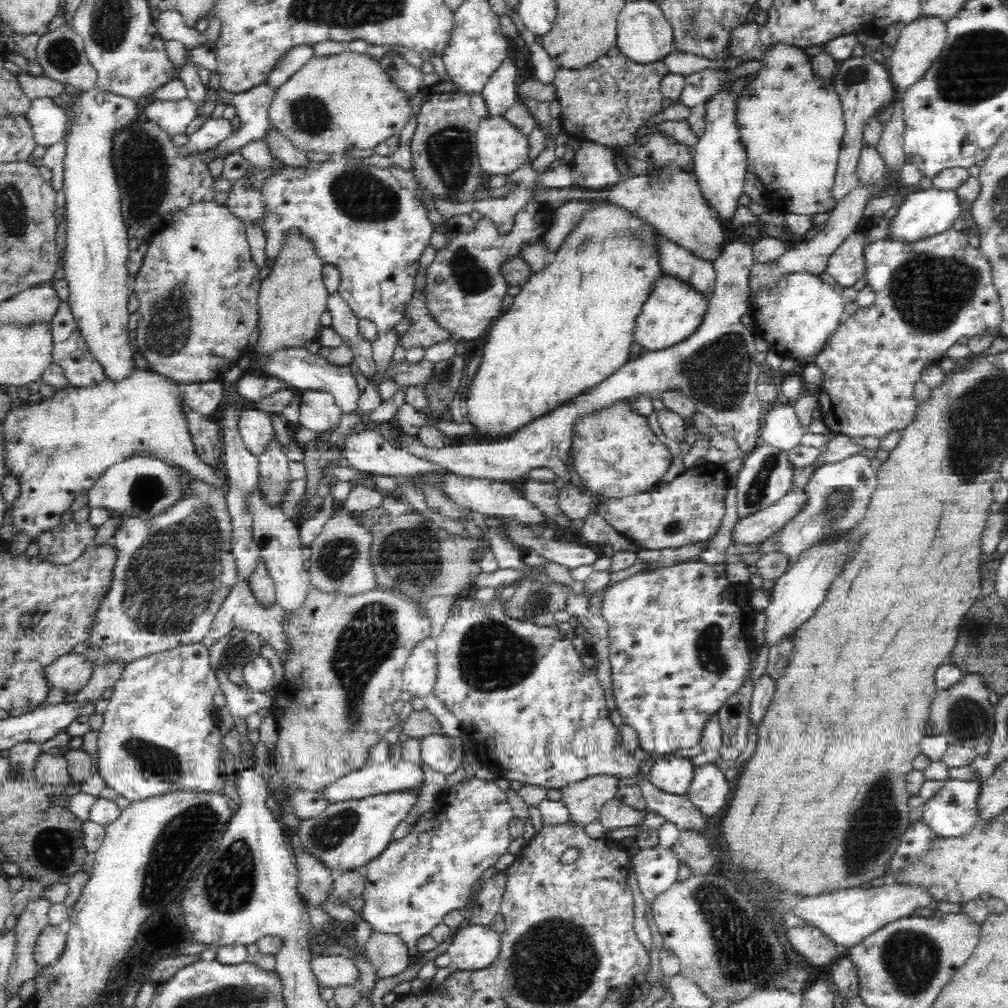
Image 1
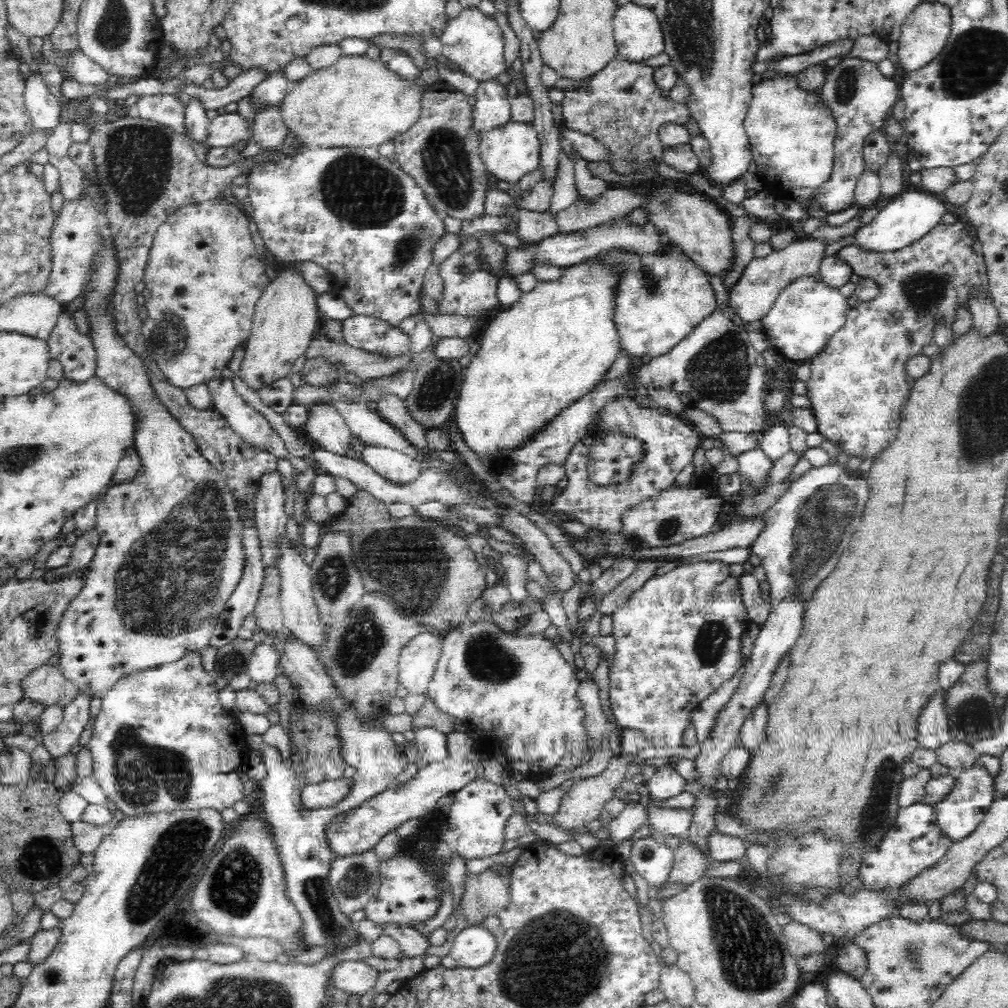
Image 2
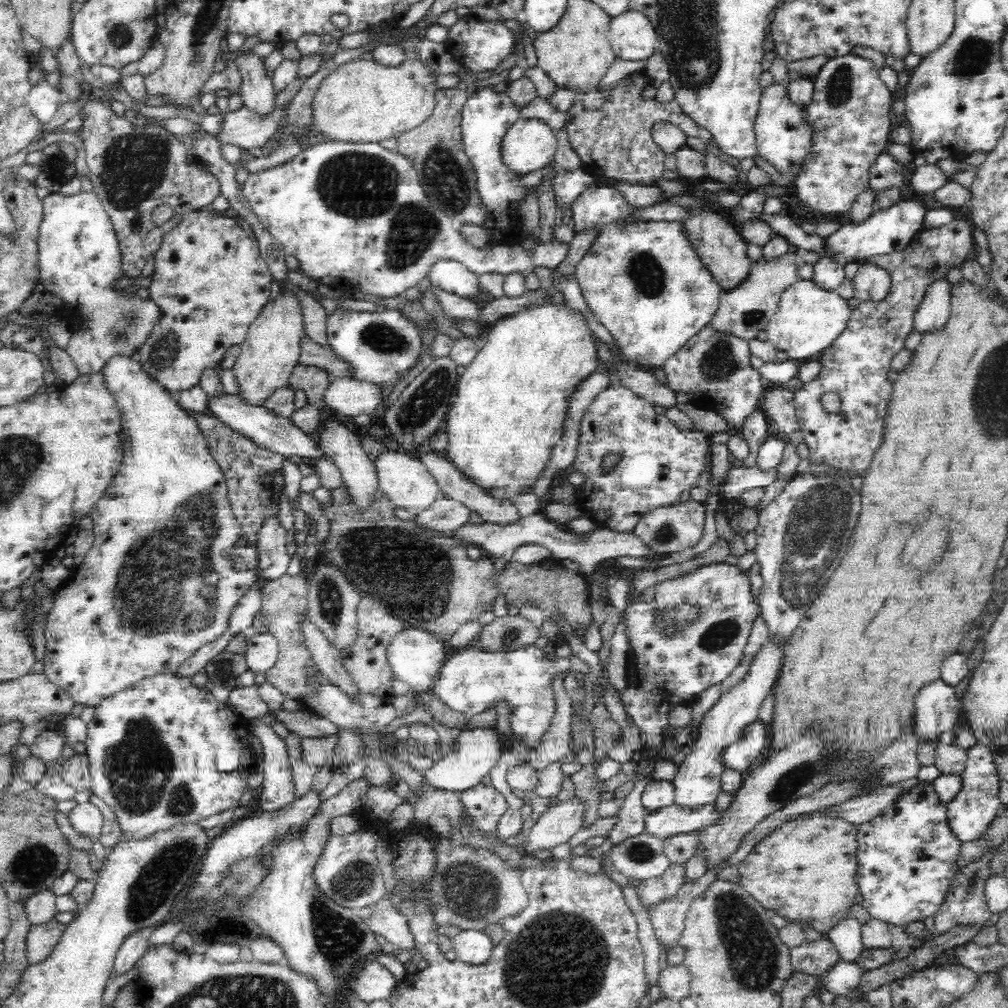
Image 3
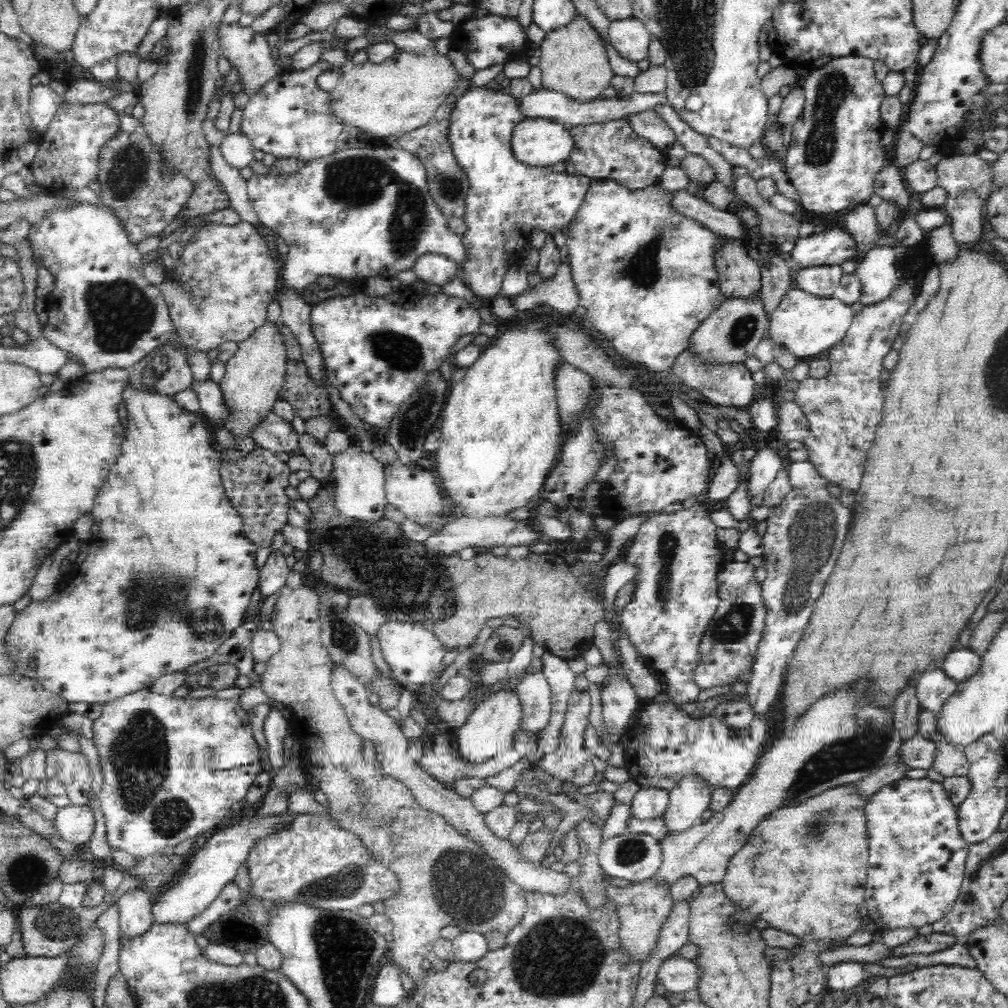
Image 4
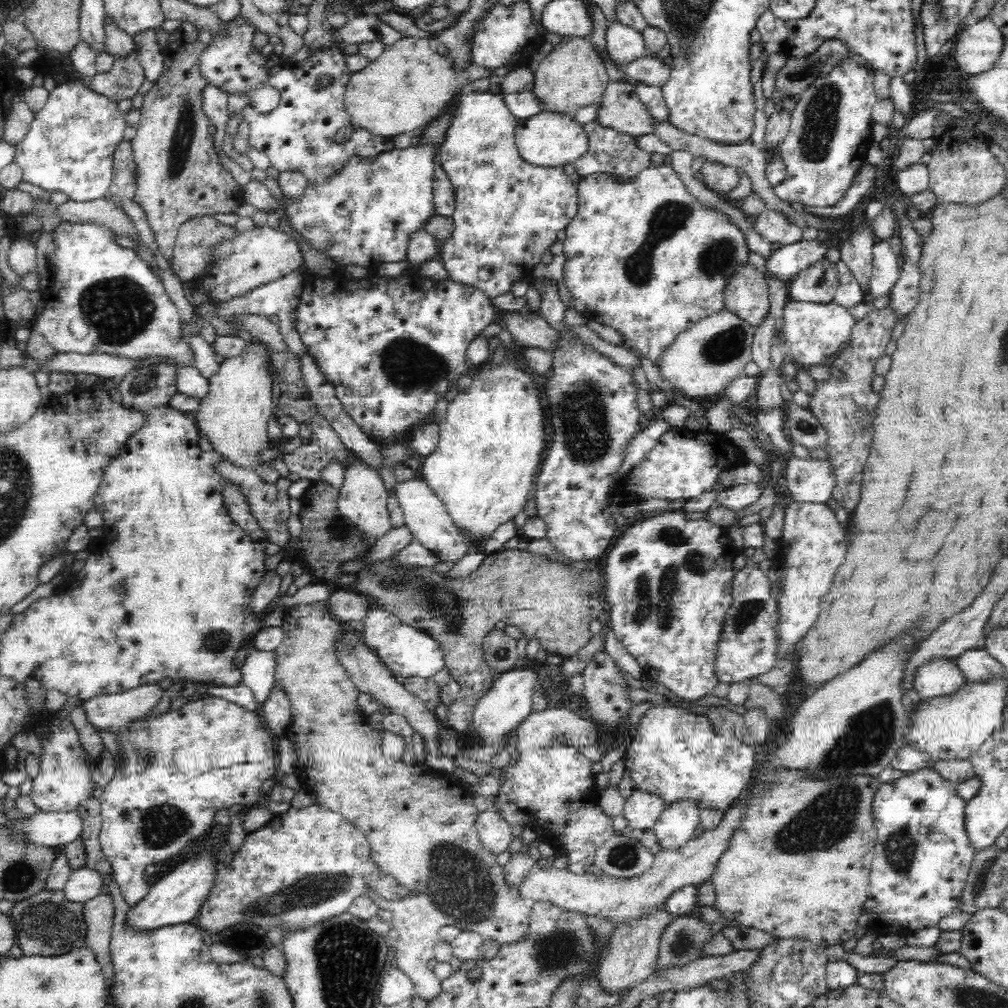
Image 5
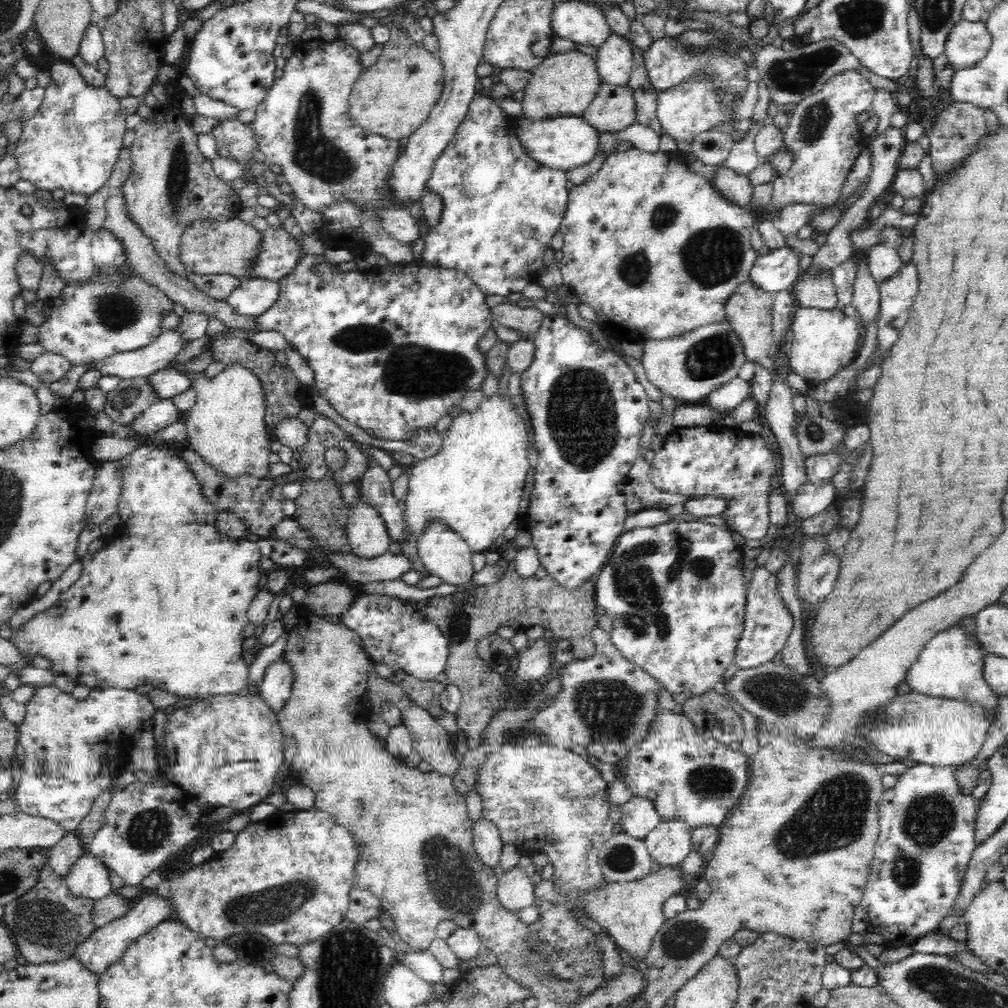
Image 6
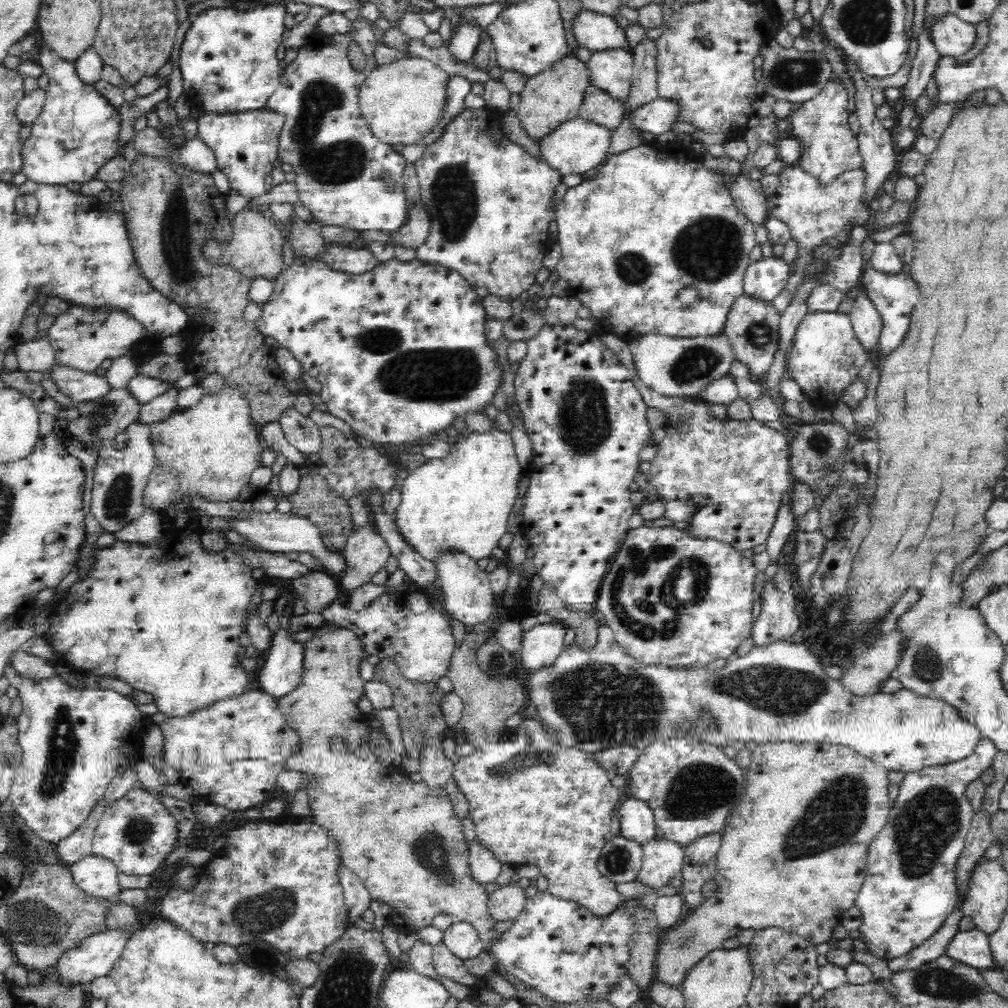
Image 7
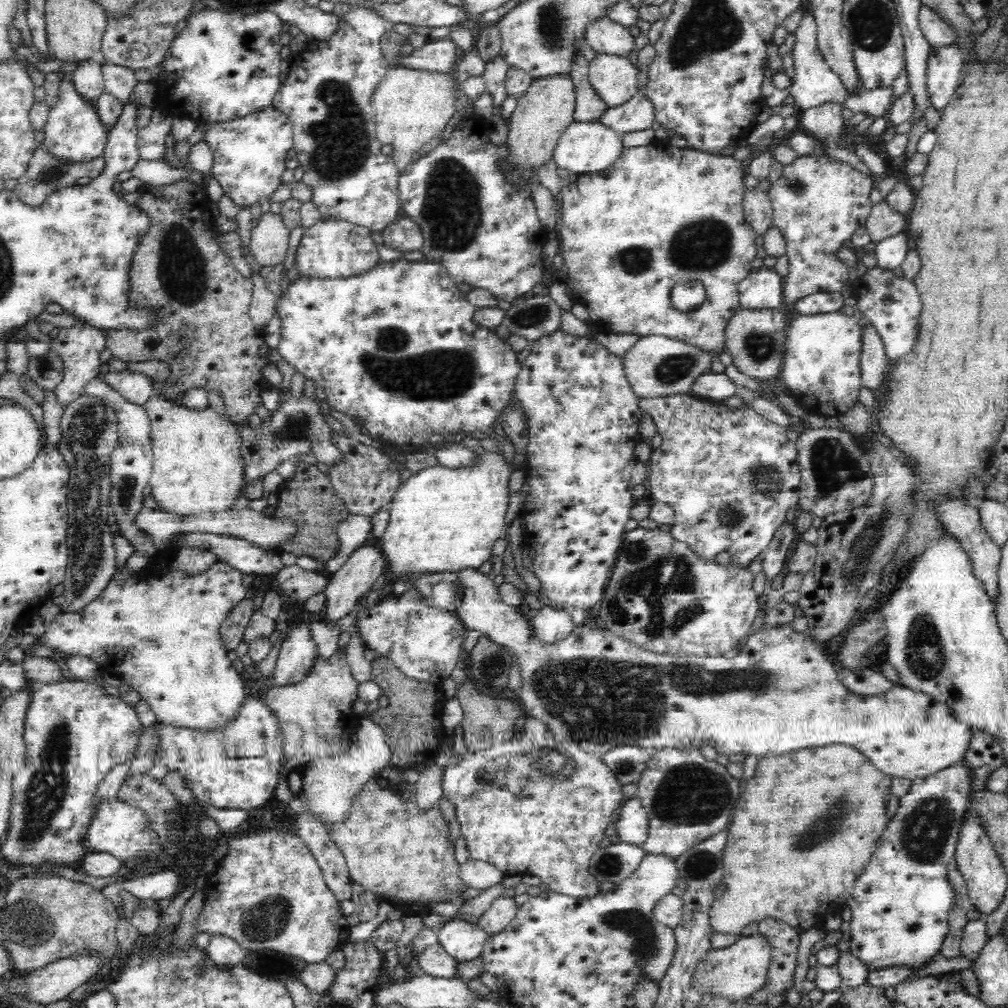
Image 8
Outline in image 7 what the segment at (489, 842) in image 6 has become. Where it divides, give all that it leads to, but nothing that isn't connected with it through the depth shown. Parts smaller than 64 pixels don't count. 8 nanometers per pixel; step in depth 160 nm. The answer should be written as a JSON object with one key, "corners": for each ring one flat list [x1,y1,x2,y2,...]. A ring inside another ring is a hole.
{"corners":[[476,838,469,845,468,866,472,879,483,885,494,883,501,874,502,864,492,851,480,845]]}

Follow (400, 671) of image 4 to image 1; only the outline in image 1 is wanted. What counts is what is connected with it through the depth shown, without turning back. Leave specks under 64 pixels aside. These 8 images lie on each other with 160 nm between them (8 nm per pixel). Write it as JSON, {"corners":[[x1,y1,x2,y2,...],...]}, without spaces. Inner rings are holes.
{"corners":[[431,636,418,642,403,668,403,690,412,697,432,694,437,682,437,646]]}

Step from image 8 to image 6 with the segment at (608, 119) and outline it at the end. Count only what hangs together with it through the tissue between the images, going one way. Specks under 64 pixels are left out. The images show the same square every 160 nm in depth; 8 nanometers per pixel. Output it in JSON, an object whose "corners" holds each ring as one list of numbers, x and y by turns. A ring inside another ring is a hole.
{"corners":[[694,78,658,92,656,117,660,121,660,134,674,138,677,149,689,154,694,137,708,131,708,128,714,128,720,122,728,122,732,118,732,110,720,108,720,98,716,96,716,84,712,80]]}

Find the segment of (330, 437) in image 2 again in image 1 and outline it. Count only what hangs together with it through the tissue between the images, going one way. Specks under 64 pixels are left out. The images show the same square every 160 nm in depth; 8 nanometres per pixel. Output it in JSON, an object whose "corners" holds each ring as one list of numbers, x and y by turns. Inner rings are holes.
{"corners":[[305,390,299,392,299,395,301,427,314,433,331,433,336,430,342,413,332,394,321,390]]}

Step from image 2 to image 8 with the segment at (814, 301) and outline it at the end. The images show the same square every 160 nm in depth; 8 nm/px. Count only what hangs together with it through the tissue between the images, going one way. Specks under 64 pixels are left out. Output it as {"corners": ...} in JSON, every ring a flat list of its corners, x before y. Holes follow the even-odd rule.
{"corners":[[840,311,800,315,792,320,786,334,782,380,786,394,796,399,808,415,842,417,859,403,861,334,856,320]]}

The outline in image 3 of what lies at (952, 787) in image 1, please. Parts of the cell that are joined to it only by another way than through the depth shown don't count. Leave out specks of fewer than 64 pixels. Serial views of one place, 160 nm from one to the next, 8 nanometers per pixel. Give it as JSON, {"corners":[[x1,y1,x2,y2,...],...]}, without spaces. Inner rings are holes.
{"corners":[[974,740,974,744,967,749,967,763,961,777,961,789,947,804,947,817,954,836,960,842,974,842,984,838,993,819,997,817,1000,808,998,792,1000,790,1000,778,996,770,996,761,992,749,981,740]]}

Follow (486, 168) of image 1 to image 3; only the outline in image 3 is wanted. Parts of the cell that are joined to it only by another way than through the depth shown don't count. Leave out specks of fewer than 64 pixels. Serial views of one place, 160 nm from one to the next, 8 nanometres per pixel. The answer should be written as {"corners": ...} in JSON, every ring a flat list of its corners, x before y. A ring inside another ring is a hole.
{"corners":[[538,118,518,119,501,142,502,162,516,174,530,174,554,161,558,139,555,130]]}

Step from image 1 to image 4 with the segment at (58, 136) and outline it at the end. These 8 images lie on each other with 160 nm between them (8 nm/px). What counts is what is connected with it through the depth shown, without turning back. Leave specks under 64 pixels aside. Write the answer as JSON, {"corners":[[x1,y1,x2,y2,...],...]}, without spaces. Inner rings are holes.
{"corners":[[40,84,32,87,30,92,29,115,32,119,33,128,42,135,46,132,48,124,52,122,58,104,62,102,62,97,59,96,48,85]]}

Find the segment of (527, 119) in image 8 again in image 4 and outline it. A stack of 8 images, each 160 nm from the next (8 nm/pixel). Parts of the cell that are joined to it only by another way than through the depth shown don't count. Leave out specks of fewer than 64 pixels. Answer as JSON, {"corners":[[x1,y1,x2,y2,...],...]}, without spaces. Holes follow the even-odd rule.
{"corners":[[576,14,573,21,558,30,549,32,538,49,541,55,539,68,542,71,542,88,561,92,576,102,598,99,610,86,613,77,607,51,599,33,582,15]]}

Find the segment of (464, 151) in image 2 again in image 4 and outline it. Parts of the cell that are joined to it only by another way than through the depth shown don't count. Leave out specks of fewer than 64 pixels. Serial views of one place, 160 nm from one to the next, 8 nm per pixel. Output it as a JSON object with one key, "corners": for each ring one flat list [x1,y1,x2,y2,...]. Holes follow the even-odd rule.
{"corners":[[450,95,434,113,434,118,420,128,407,132,401,137,397,137,396,144,409,153,415,154,421,163,425,165,427,172,427,185,434,199,434,203,448,218,460,218,464,214,466,196,468,194,468,179,460,165,456,163,450,143,448,143,448,124,450,122,450,112,454,110,458,97]]}

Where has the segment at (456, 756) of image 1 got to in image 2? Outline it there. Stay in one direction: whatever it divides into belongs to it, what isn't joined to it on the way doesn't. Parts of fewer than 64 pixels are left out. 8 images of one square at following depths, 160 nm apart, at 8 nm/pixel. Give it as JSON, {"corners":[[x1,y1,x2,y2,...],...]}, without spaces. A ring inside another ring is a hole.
{"corners":[[432,728,414,730,415,738,411,744,411,752,420,764,430,764,446,760,446,734]]}

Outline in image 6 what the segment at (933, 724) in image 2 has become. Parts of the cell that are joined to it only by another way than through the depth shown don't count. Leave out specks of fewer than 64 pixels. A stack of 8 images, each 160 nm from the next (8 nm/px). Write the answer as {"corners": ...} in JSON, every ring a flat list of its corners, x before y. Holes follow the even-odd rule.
{"corners":[[959,623,940,630,920,650,918,658,912,663,905,675,905,684,910,690,933,697,971,703,973,707,982,707,986,717,994,722,997,716,997,704,1000,695,996,694,986,683,984,675,985,658,988,656,976,634,965,632,963,624]]}

